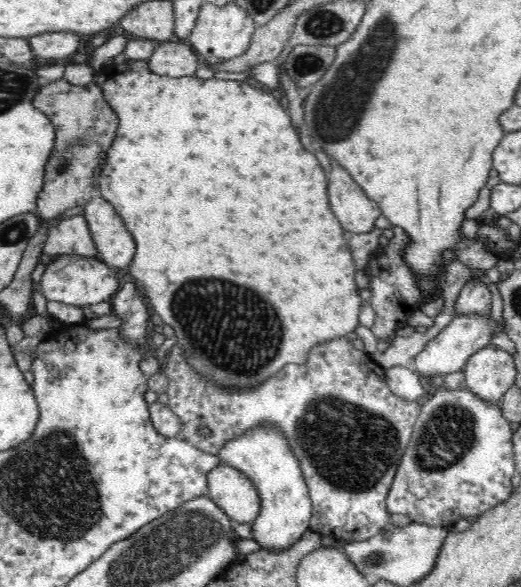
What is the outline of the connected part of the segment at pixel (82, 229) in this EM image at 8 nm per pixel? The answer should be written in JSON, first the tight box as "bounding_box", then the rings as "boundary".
{"bounding_box":[38,215,102,263],"boundary":[[[83,215],[54,221],[47,230],[48,236],[38,258],[39,263],[51,263],[63,255],[102,261],[91,238],[91,231]]]}

